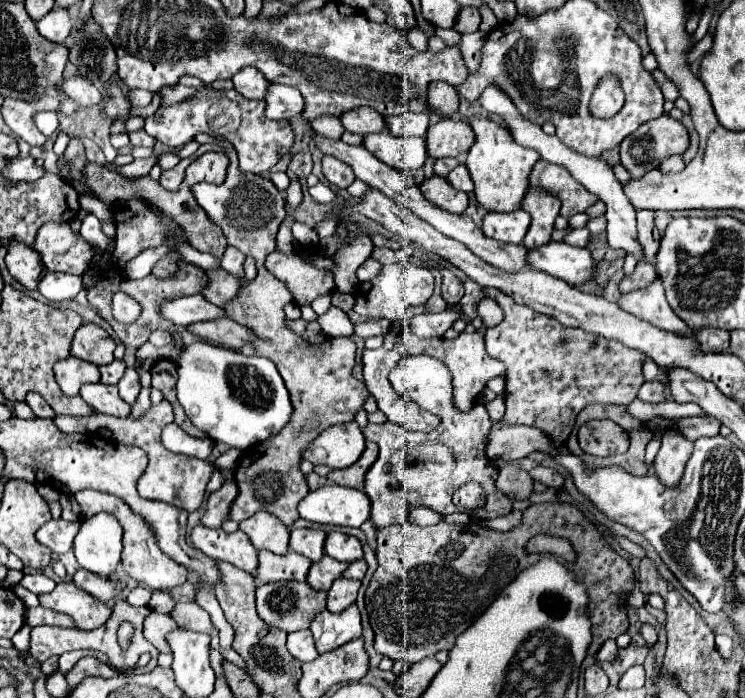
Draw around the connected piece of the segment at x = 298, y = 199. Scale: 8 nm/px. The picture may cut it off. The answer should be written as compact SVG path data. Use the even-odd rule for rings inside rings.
M294 180L290 186L288 186L288 198L286 198L286 208L290 210L296 210L300 204L302 204L302 190L300 190L300 182Z

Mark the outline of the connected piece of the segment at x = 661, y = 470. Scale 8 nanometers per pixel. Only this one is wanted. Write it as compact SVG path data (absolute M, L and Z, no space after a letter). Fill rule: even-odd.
M664 432L662 434L662 446L654 458L654 474L668 488L678 486L690 454L692 454L692 442L690 440L678 436L676 432Z

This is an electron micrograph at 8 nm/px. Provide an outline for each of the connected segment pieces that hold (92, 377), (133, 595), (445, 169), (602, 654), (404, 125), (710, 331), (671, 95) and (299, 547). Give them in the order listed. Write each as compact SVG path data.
M72 355L66 360L56 362L53 372L56 374L56 382L60 384L62 392L68 396L76 396L80 392L82 384L100 381L98 366L80 358L74 358Z
M136 586L136 588L130 590L130 594L128 594L126 600L128 600L130 604L134 604L134 606L146 606L146 604L150 602L150 598L152 598L152 592L150 592L150 590Z
M438 158L438 160L434 160L434 172L438 174L438 176L446 176L454 166L458 166L462 160L458 160L458 158Z
M609 639L602 645L602 648L598 650L596 658L598 658L600 662L602 662L602 660L614 660L614 658L616 658L616 652L618 652L616 641Z
M406 112L402 116L388 116L386 128L394 136L426 136L428 132L428 114L420 112Z
M702 328L698 330L696 342L702 344L704 352L724 352L728 348L728 332L726 330L718 330L718 328Z
M652 70L650 74L654 76L654 80L656 80L656 84L660 86L660 90L662 90L662 94L664 94L666 100L676 100L676 98L678 98L678 90L676 90L676 86L674 86L666 76L662 76L660 70Z
M292 530L290 536L290 550L310 558L312 562L318 562L324 556L324 540L326 532L324 530Z

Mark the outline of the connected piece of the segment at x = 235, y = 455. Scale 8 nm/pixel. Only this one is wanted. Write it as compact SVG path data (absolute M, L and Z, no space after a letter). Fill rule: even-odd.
M230 448L228 452L220 454L216 460L214 460L213 466L217 470L234 470L236 464L238 464L238 458L240 458L240 452L236 448Z

